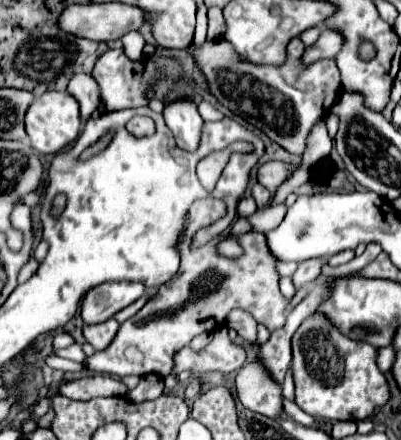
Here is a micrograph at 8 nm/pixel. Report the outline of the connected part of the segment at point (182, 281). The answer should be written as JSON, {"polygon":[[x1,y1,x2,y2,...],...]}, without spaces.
{"polygon":[[249,231,245,235,237,235,237,239,243,247,243,255,237,259,219,257,213,245,189,249,181,243,181,267,177,275,167,285,161,285,157,295,151,297,137,315,121,325,117,339,113,339,107,351,85,359,89,371,101,371,117,377,143,377,147,373,167,377,173,367,173,355,181,347,189,345,199,333,221,327,227,313,235,307,249,311,255,321,265,325,269,331,283,327,289,301,279,291,277,259,271,255,265,235]]}

